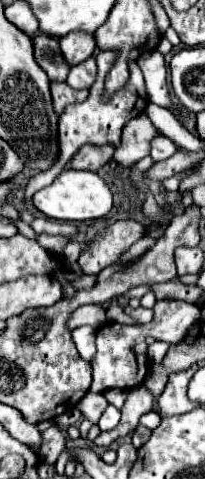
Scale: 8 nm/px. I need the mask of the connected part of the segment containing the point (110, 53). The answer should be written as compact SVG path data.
M100 50L96 54L96 62L98 62L98 76L96 76L96 82L92 84L90 88L90 94L88 98L82 102L82 104L68 104L66 110L60 114L60 120L58 120L58 142L60 142L60 154L58 154L58 160L54 162L54 168L48 168L46 172L38 172L36 176L30 178L28 186L26 186L26 198L30 200L34 196L34 192L38 192L40 188L48 186L66 166L66 162L80 150L80 146L84 144L114 144L118 146L120 144L120 136L122 136L122 128L128 120L140 116L146 106L148 106L148 96L146 96L146 88L144 88L144 78L142 78L142 72L138 68L138 64L134 62L134 66L130 68L130 80L128 84L118 90L110 102L102 102L100 96L104 92L104 78L108 74L108 70L114 66L116 62L116 52L114 50Z

